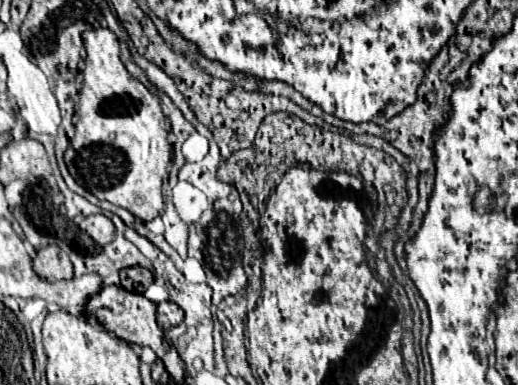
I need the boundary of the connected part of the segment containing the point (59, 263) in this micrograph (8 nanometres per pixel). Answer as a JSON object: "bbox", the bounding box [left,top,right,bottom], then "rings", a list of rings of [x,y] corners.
{"bbox":[34,245,74,281],"rings":[[[46,245],[36,251],[34,271],[48,281],[70,279],[74,275],[68,255],[58,245]]]}

